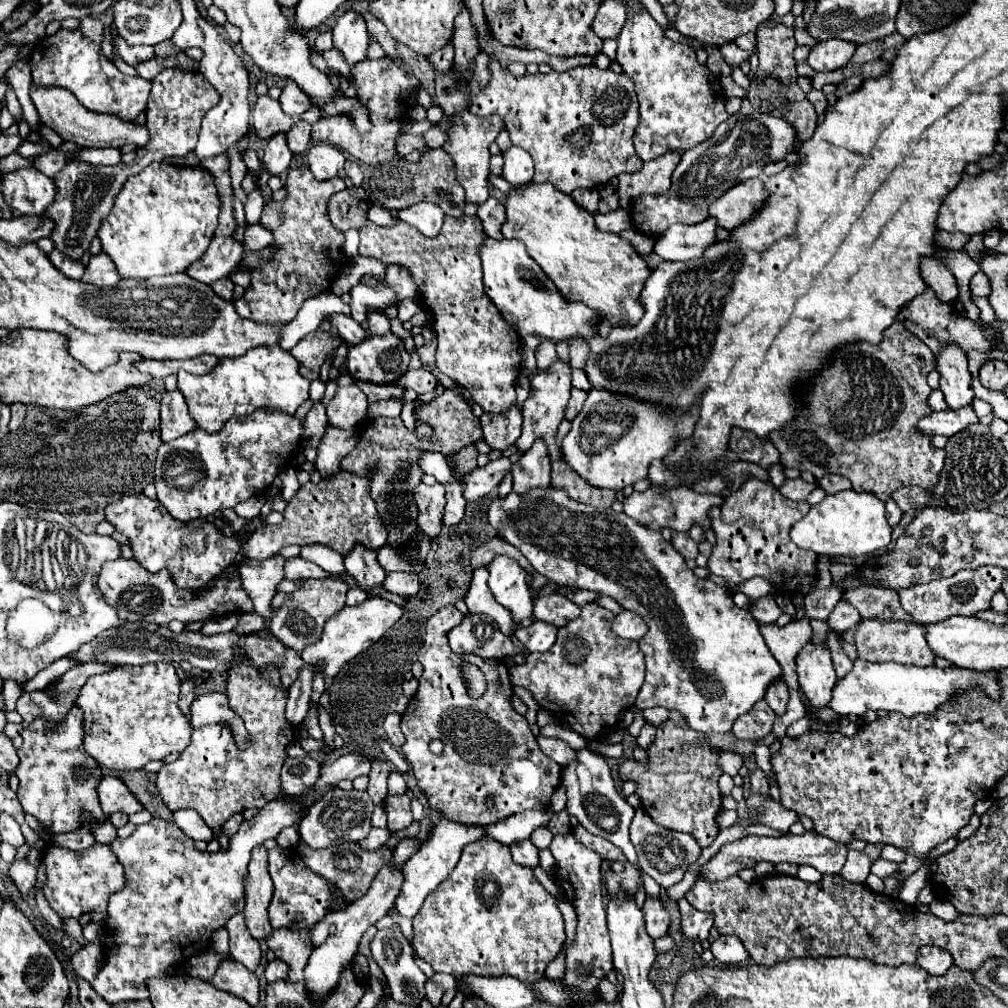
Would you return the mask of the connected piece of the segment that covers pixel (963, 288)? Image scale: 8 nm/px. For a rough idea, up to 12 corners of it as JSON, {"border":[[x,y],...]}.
{"border":[[936,250],[955,275],[966,316],[980,310],[969,300],[969,282],[979,266],[965,250]]}

